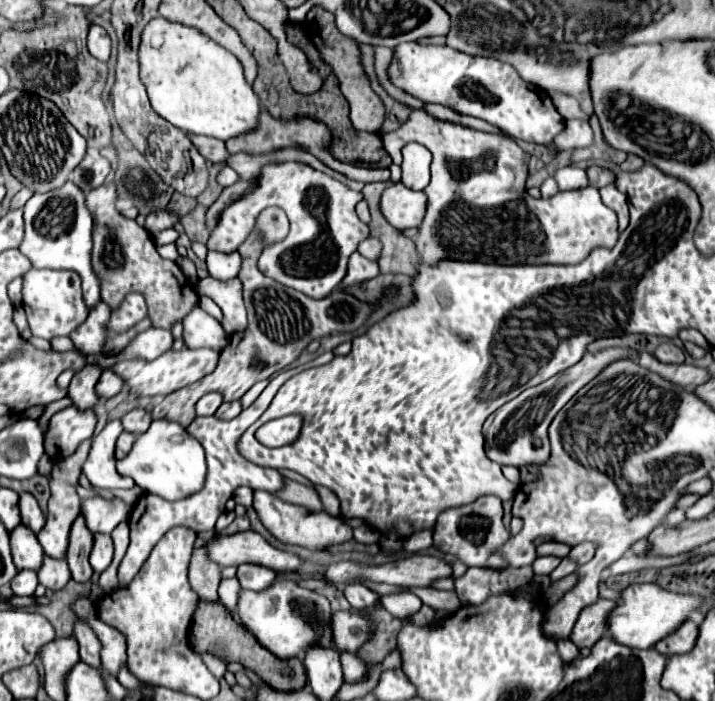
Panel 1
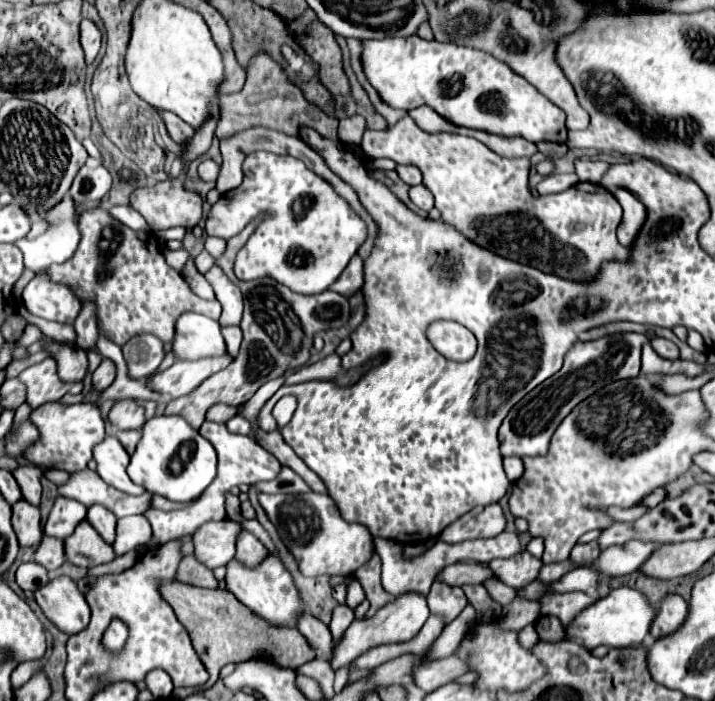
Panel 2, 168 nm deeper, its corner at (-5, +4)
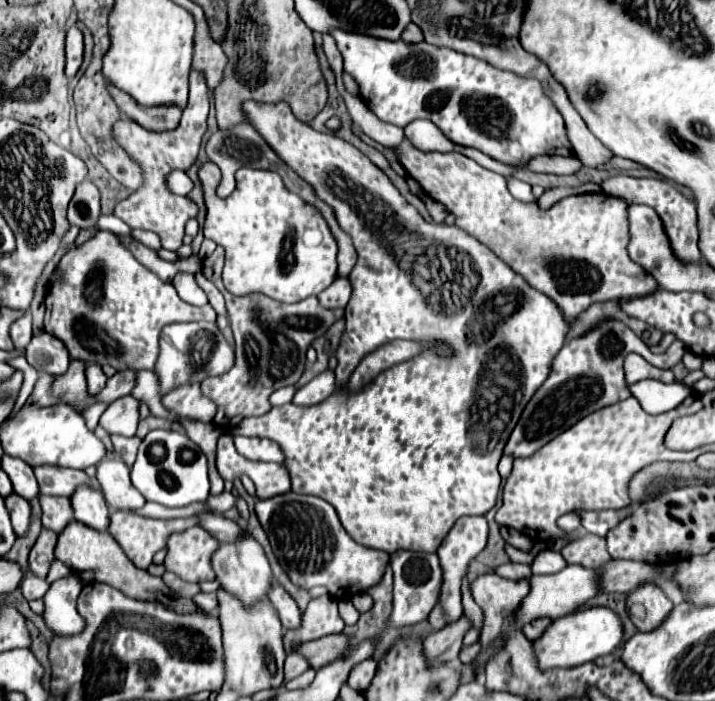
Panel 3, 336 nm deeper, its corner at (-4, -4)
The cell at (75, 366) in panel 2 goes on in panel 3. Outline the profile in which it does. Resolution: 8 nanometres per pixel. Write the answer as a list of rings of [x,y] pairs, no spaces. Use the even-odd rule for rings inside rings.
[[[46,331],[32,337],[30,345],[26,347],[26,359],[36,371],[50,375],[62,375],[70,365],[70,357],[62,341]]]

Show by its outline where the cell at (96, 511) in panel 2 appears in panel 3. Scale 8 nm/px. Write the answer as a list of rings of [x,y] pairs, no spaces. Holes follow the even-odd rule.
[[[80,485],[72,495],[70,495],[70,503],[74,509],[74,519],[78,519],[84,525],[90,525],[98,531],[106,531],[108,529],[108,521],[110,521],[110,507],[106,505],[104,497],[100,491]]]

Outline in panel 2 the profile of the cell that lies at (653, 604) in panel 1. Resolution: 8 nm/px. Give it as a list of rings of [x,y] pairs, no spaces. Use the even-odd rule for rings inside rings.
[[[619,587],[613,589],[607,597],[599,599],[591,609],[579,613],[575,617],[575,625],[567,629],[567,639],[569,637],[579,637],[583,639],[583,645],[587,649],[593,649],[597,645],[607,645],[607,647],[631,647],[631,645],[641,645],[645,635],[651,629],[653,619],[657,617],[659,609],[647,599],[645,593],[633,587]]]

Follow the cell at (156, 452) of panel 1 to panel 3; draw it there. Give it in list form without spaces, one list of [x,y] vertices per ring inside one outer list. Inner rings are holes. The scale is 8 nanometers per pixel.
[[[156,429],[144,437],[138,449],[138,457],[132,467],[132,483],[146,501],[156,501],[166,507],[186,507],[194,501],[208,499],[208,461],[202,449],[182,431]]]

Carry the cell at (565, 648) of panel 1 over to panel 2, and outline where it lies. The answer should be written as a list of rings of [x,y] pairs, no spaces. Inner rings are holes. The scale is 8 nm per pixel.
[[[541,617],[537,621],[537,633],[541,641],[547,641],[547,643],[557,643],[565,639],[565,629],[557,617]]]

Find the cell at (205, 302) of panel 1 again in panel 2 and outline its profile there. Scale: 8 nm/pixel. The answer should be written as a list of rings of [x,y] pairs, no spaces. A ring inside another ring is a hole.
[[[193,259],[185,265],[182,275],[183,277],[187,277],[187,283],[191,285],[191,289],[193,289],[199,297],[209,299],[209,301],[213,301],[213,299],[215,299],[215,293],[213,293],[211,285],[209,285],[209,283],[207,283],[207,279],[197,271],[197,267],[195,267]]]

